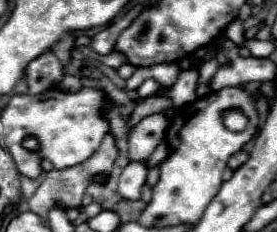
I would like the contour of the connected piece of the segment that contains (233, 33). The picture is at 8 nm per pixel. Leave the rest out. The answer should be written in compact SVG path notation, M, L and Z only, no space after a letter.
M239 19L232 21L226 28L225 35L239 47L239 33L244 33L243 22Z

